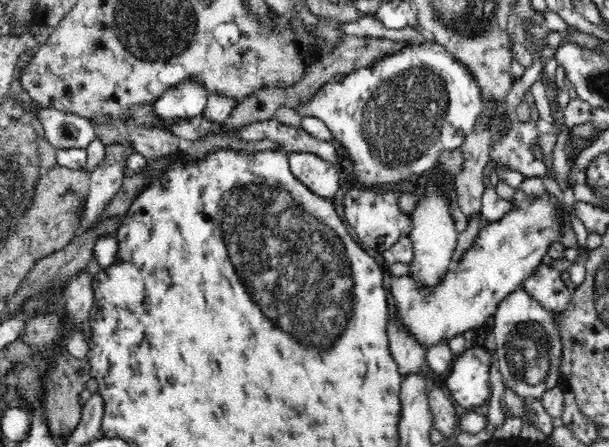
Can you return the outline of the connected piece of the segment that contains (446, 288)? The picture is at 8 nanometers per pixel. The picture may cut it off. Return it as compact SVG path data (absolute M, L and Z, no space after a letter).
M544 193L532 201L528 209L516 209L506 213L502 219L488 223L476 237L470 251L452 265L444 275L442 285L434 291L422 291L410 277L390 277L392 295L400 303L404 325L416 335L422 347L430 347L442 339L454 339L466 331L480 329L490 317L496 315L498 305L510 295L524 287L528 277L544 265L544 255L550 253L552 245L564 239L564 231L572 229L572 223L580 215L580 201L572 199L558 201L550 193Z

